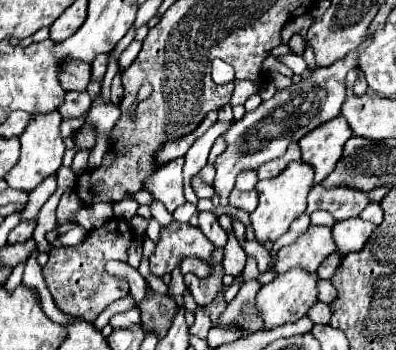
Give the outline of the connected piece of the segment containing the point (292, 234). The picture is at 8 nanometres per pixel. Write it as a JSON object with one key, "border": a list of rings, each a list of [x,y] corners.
{"border":[[[303,213],[298,219],[296,219],[290,229],[282,235],[279,239],[277,239],[273,243],[273,247],[271,249],[271,261],[269,265],[269,269],[272,268],[272,265],[275,263],[275,258],[279,249],[281,249],[286,244],[289,245],[293,243],[301,234],[305,233],[311,223],[310,217],[308,217],[305,213]]]}

